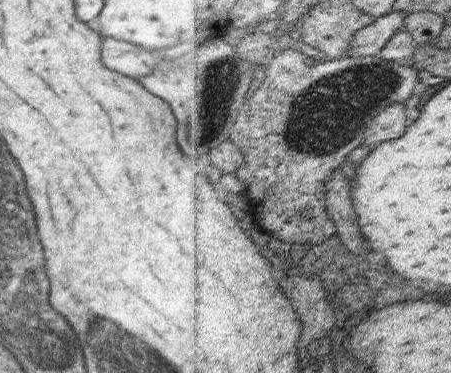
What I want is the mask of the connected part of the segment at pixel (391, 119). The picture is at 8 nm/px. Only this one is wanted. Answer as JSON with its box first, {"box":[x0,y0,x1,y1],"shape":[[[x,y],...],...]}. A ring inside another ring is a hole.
{"box":[348,103,409,165],"shape":[[[394,103],[384,112],[381,112],[375,120],[369,124],[366,132],[366,140],[362,147],[352,151],[348,159],[355,161],[357,165],[362,163],[383,143],[389,139],[399,139],[409,129],[409,117],[407,117],[407,105],[405,103]],[[363,149],[363,153],[361,153]]]}

